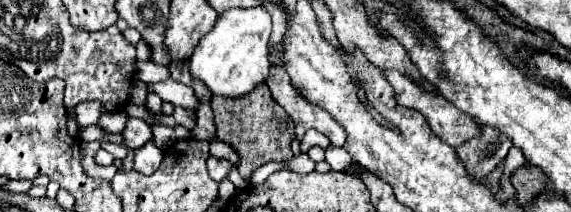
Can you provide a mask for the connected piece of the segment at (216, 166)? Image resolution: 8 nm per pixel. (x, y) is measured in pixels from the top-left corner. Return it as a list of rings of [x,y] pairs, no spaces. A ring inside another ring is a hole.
[[[210,156],[210,158],[208,158],[208,170],[210,170],[210,176],[212,176],[216,182],[222,182],[222,180],[230,174],[232,164],[230,164],[228,160],[224,160],[224,158],[214,158],[214,156]]]

